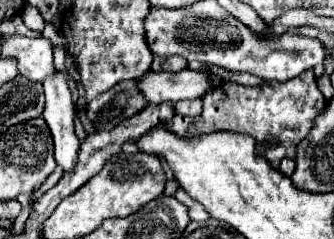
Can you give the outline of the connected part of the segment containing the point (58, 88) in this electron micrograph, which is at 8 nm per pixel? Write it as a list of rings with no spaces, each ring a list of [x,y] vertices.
[[[63,72],[47,76],[43,80],[43,94],[43,120],[47,122],[55,142],[55,160],[63,170],[69,170],[77,162],[77,148],[81,142],[73,130],[75,104],[67,88],[67,76]]]

